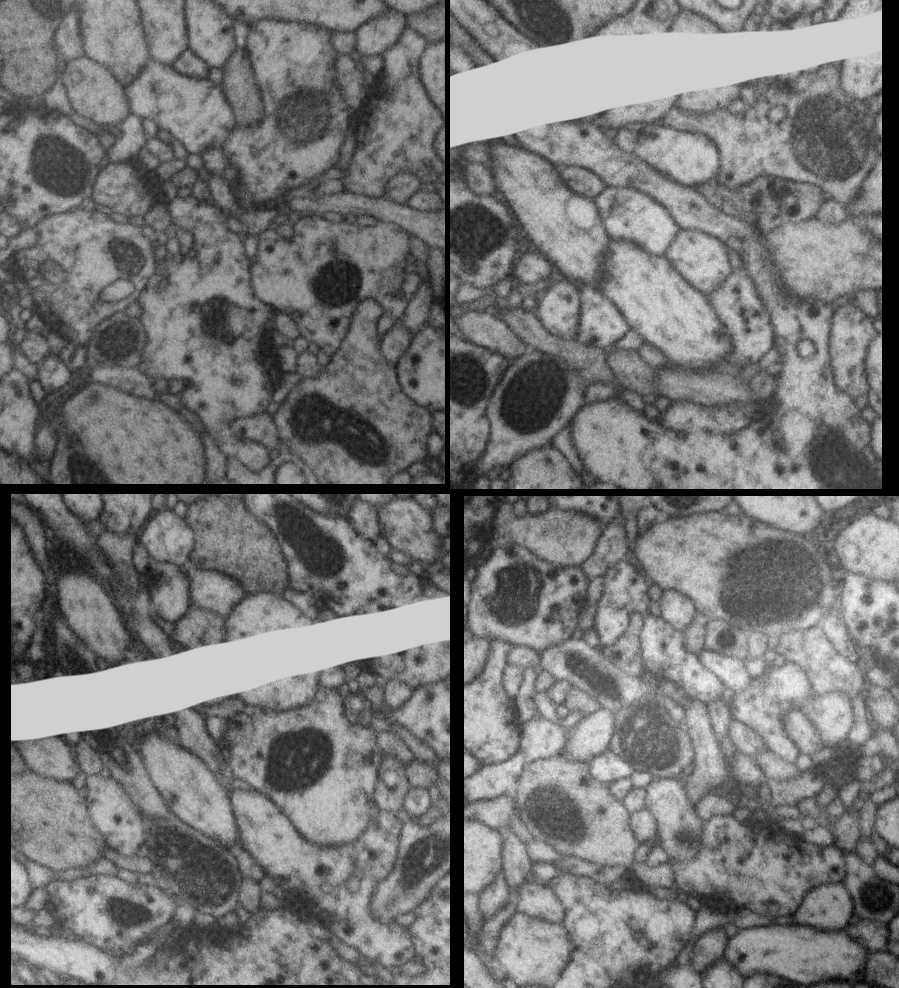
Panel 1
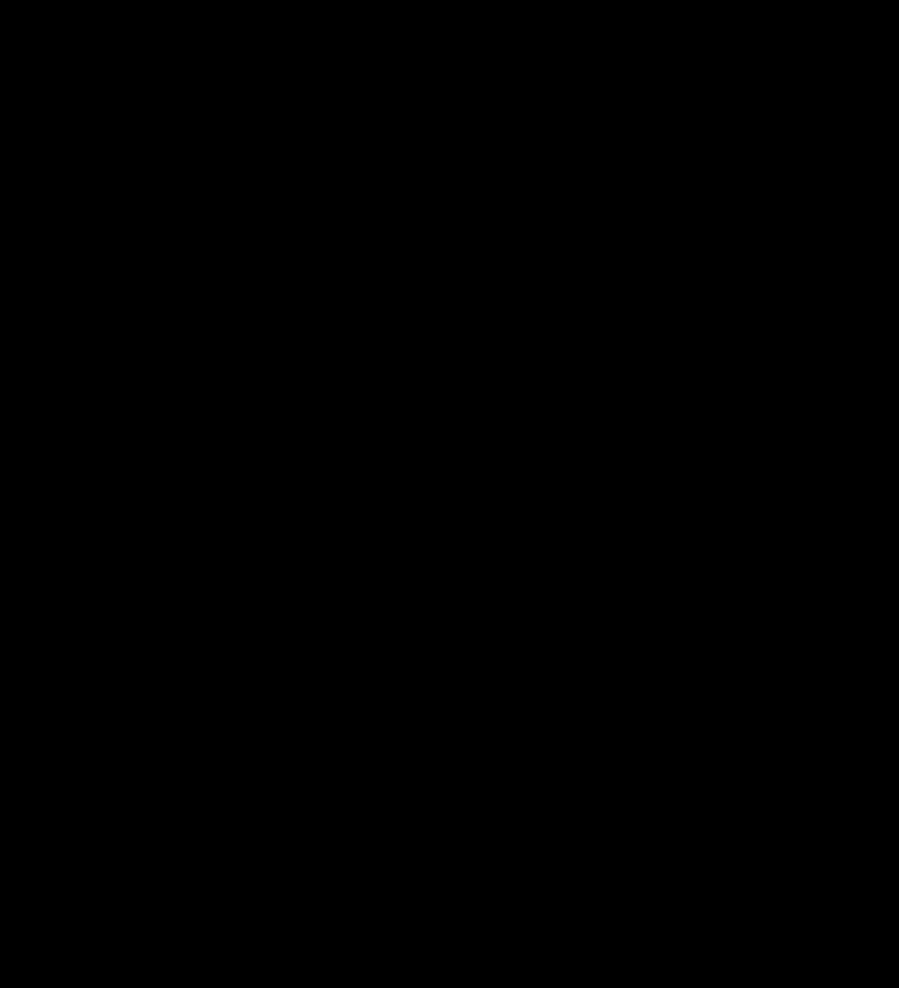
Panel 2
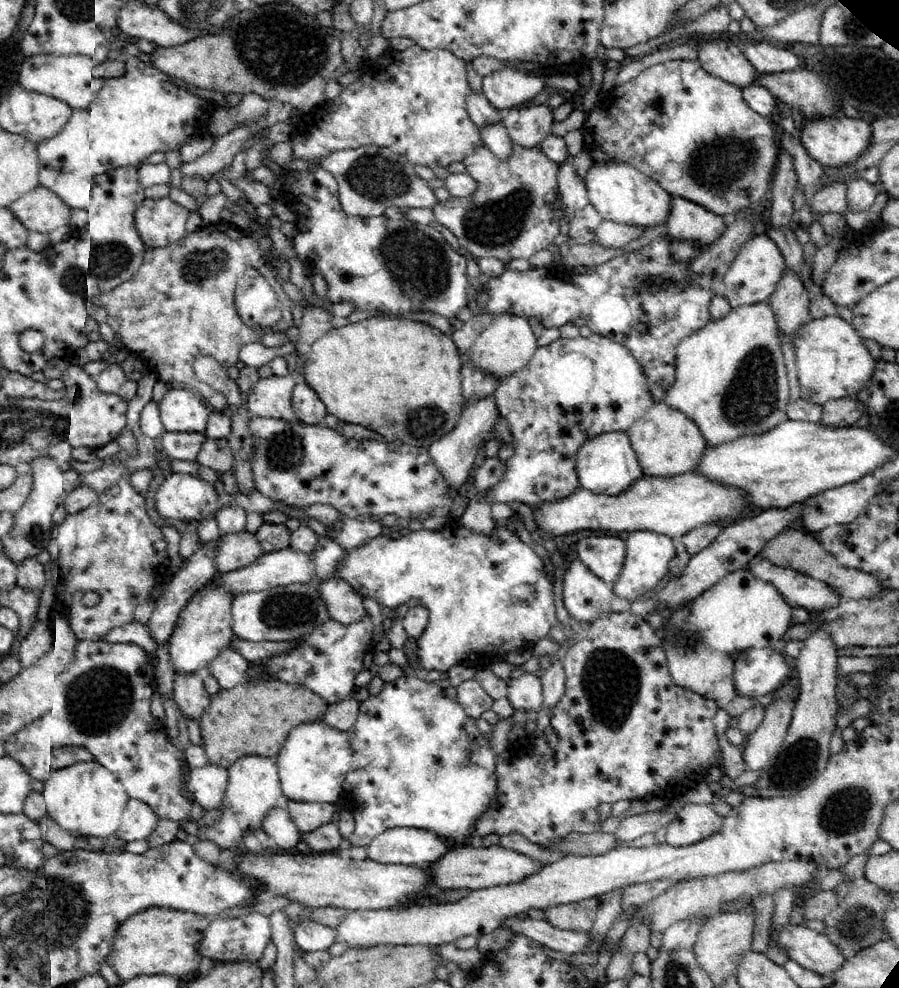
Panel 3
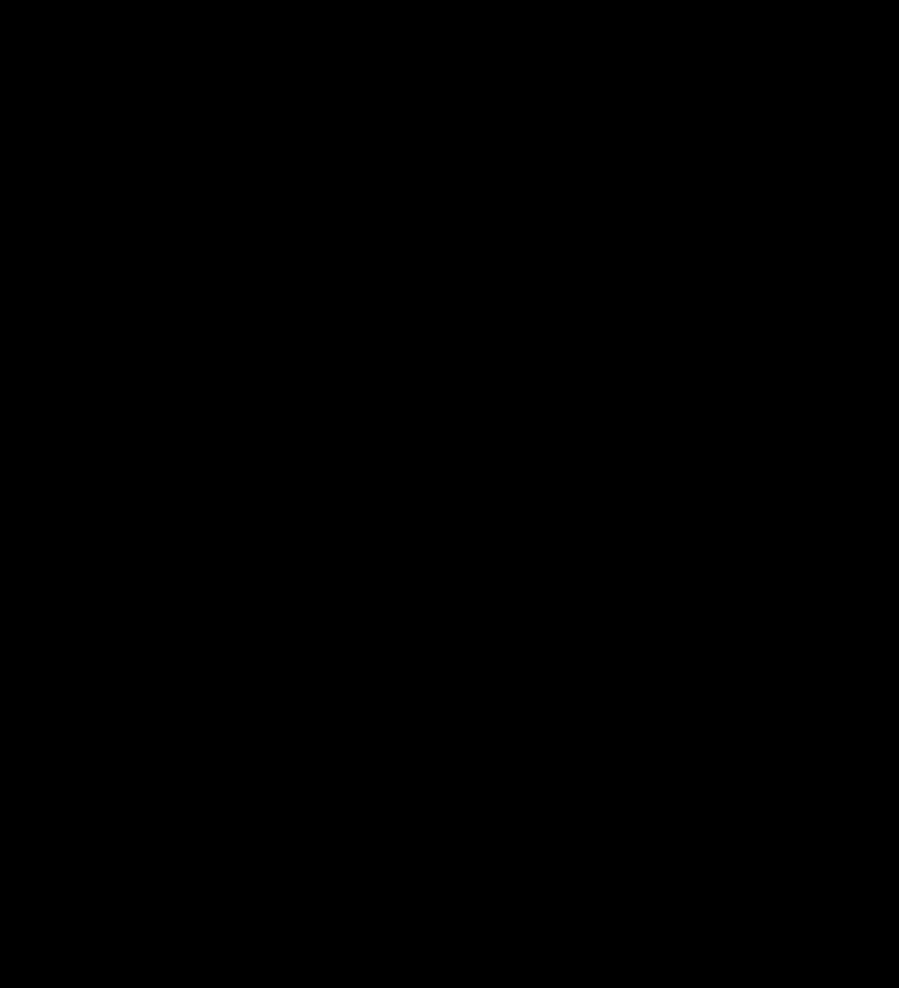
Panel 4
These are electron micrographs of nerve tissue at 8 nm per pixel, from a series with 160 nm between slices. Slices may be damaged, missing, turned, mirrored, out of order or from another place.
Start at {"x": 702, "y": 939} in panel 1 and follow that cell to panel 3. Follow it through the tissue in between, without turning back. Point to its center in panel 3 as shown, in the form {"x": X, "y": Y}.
{"x": 192, "y": 698}

